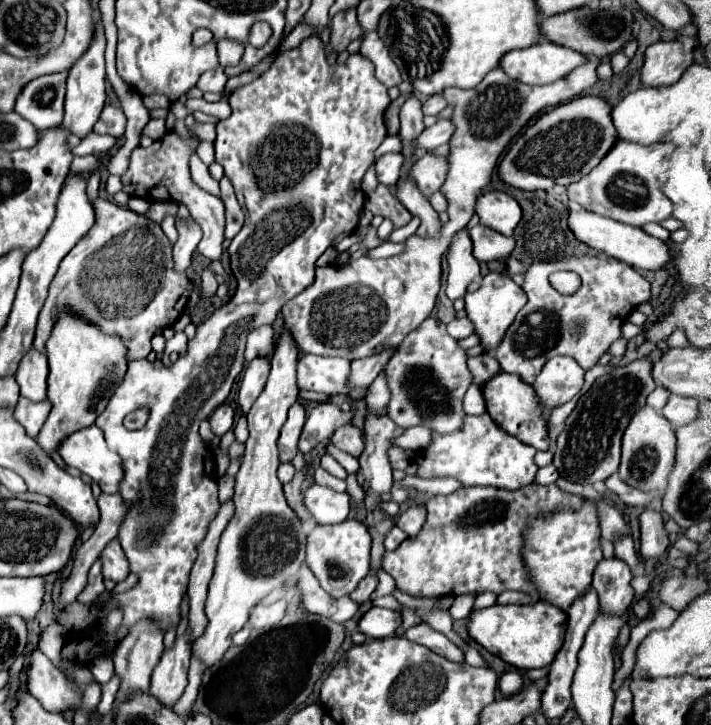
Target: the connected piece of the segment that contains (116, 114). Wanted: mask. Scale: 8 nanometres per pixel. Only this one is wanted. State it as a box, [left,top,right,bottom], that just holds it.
[94,106,126,138]

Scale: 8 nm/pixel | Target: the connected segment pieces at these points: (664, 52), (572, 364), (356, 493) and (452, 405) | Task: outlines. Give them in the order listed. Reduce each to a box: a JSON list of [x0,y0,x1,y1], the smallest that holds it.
[[640,40,694,86],[534,356,584,410],[346,473,364,507],[386,316,472,434]]

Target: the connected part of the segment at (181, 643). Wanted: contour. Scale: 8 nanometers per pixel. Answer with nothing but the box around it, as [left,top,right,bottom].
[150,632,190,708]

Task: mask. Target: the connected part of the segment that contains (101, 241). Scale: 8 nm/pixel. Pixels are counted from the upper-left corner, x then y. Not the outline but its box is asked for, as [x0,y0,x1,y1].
[34,198,196,360]

